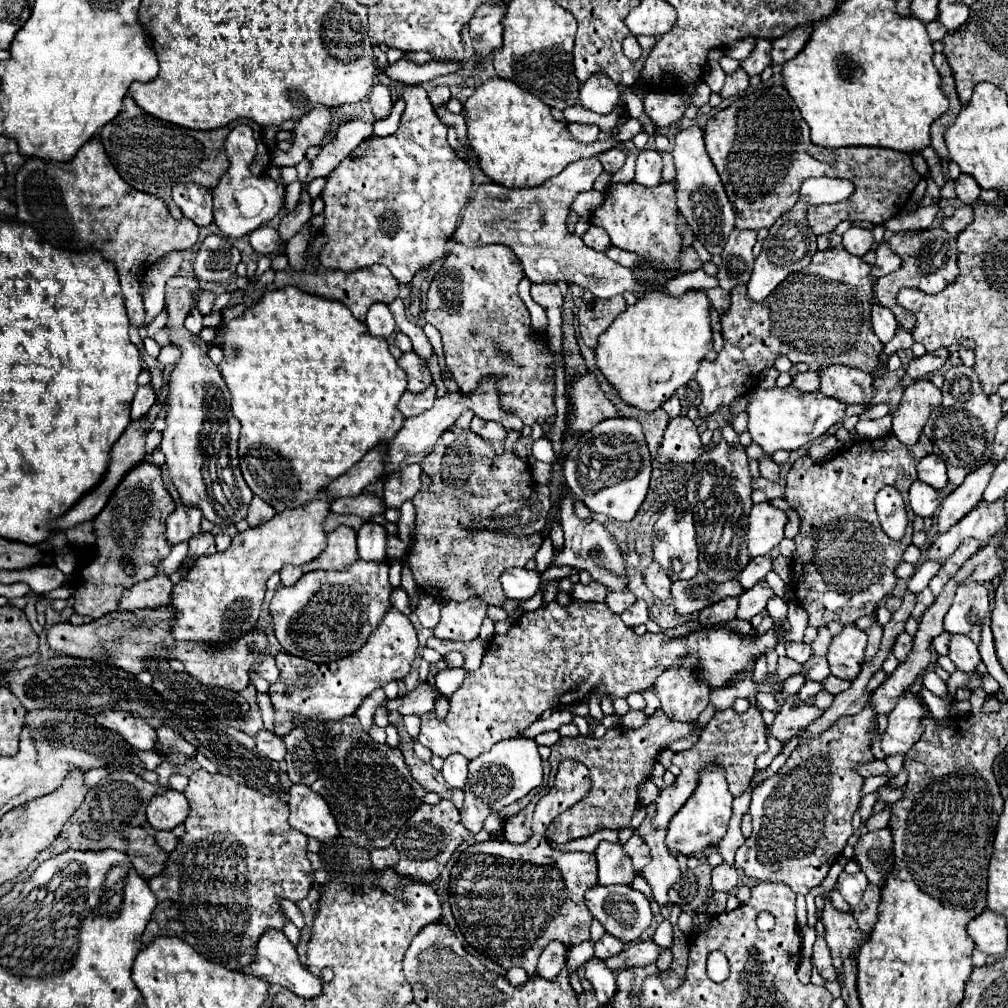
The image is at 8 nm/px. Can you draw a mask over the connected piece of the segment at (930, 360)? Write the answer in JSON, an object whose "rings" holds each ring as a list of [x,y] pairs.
{"rings":[[[939,348],[939,350],[935,350],[935,352],[927,352],[925,356],[911,360],[911,364],[907,366],[903,378],[899,380],[901,388],[907,388],[909,384],[917,382],[919,378],[929,376],[929,374],[933,374],[935,370],[939,370],[939,368],[943,366],[943,362],[947,360],[947,356],[949,356],[949,350],[947,350],[947,348]]]}

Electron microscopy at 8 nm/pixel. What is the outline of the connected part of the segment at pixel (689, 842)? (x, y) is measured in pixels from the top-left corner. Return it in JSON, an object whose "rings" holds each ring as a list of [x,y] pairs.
{"rings":[[[707,764],[699,772],[699,782],[695,792],[691,794],[691,800],[683,804],[683,808],[671,818],[669,830],[667,830],[667,846],[673,856],[677,854],[699,854],[707,846],[715,846],[721,836],[727,830],[729,818],[733,814],[731,810],[733,796],[727,790],[727,780],[725,780],[725,768],[723,764]]]}

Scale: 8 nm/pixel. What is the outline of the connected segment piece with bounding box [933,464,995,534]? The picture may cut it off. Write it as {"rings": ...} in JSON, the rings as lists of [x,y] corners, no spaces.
{"rings":[[[985,464],[983,468],[977,468],[975,472],[971,472],[965,482],[961,486],[957,486],[953,492],[949,492],[943,498],[941,510],[939,514],[933,518],[935,520],[935,530],[937,534],[947,532],[953,524],[957,524],[971,508],[977,506],[977,502],[983,496],[983,490],[989,484],[989,478],[993,474],[995,466],[993,464]]]}

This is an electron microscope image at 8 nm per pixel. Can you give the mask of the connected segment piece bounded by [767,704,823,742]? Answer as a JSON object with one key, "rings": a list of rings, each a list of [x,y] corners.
{"rings":[[[783,704],[783,708],[777,712],[775,722],[767,728],[767,732],[771,736],[775,736],[777,740],[787,742],[801,728],[809,726],[815,720],[815,716],[821,716],[821,714],[823,714],[823,710],[809,706],[809,704],[801,704],[801,706],[795,706],[795,708],[791,708],[789,704]]]}

